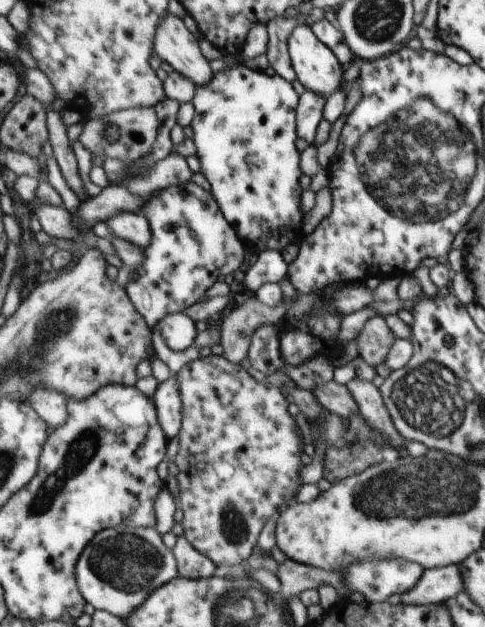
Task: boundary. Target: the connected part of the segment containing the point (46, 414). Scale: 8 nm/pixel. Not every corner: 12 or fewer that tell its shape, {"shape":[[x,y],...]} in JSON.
{"shape":[[36,386],[25,403],[55,429],[67,423],[69,399]]}

